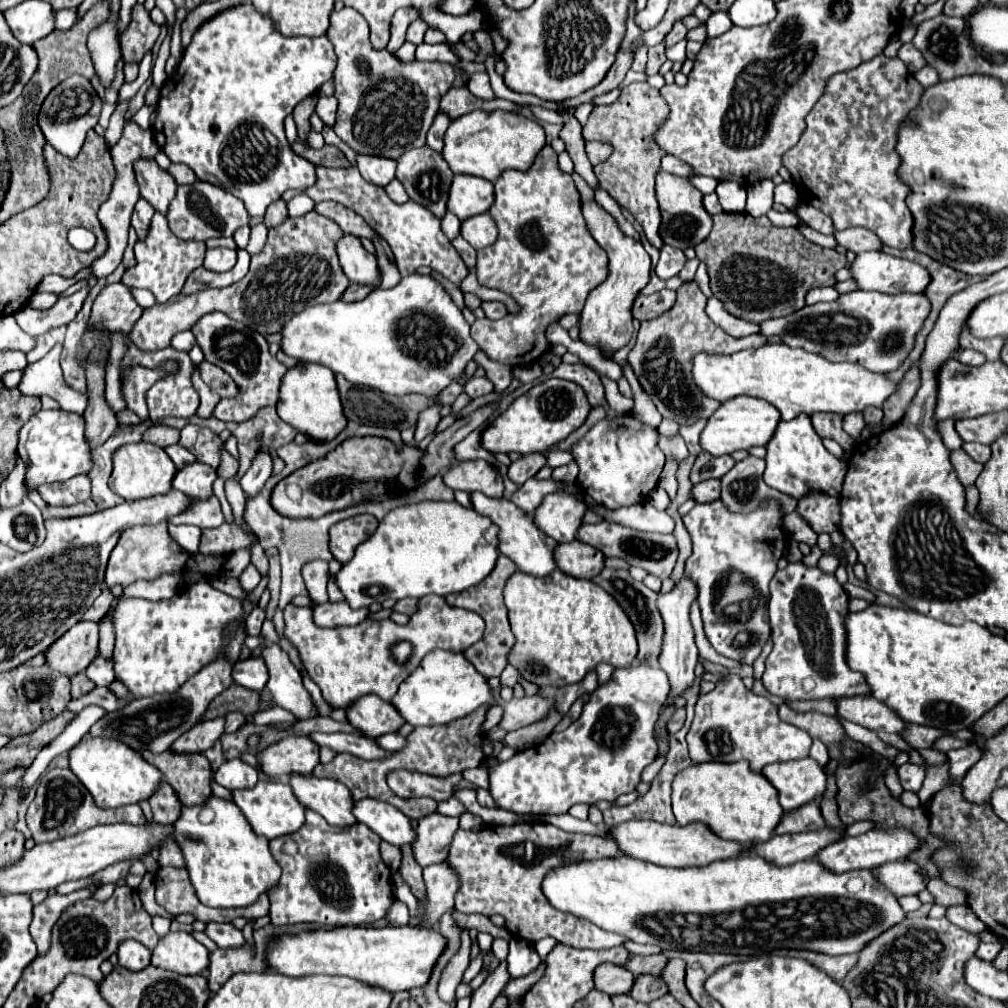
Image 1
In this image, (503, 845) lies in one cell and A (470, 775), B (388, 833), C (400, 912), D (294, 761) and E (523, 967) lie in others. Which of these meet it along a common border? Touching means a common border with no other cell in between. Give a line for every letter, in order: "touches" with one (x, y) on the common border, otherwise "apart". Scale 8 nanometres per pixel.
A: apart
B: apart
C: apart
D: apart
E: touches (523, 939)

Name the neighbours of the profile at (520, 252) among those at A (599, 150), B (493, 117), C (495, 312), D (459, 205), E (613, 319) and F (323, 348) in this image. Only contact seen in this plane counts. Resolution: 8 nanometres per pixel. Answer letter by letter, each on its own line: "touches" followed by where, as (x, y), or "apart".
A: apart
B: touches (520, 169)
C: touches (496, 319)
D: touches (493, 198)
E: touches (599, 247)
F: touches (472, 337)

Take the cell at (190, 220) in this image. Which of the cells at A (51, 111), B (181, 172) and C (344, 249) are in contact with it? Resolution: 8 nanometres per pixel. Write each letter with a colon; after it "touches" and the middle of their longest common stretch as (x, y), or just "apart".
A: apart
B: touches (187, 183)
C: apart

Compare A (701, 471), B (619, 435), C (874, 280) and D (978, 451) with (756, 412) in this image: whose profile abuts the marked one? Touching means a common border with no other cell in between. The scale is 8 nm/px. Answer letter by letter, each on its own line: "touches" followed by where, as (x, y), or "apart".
A: touches (711, 453)
B: apart
C: apart
D: apart

